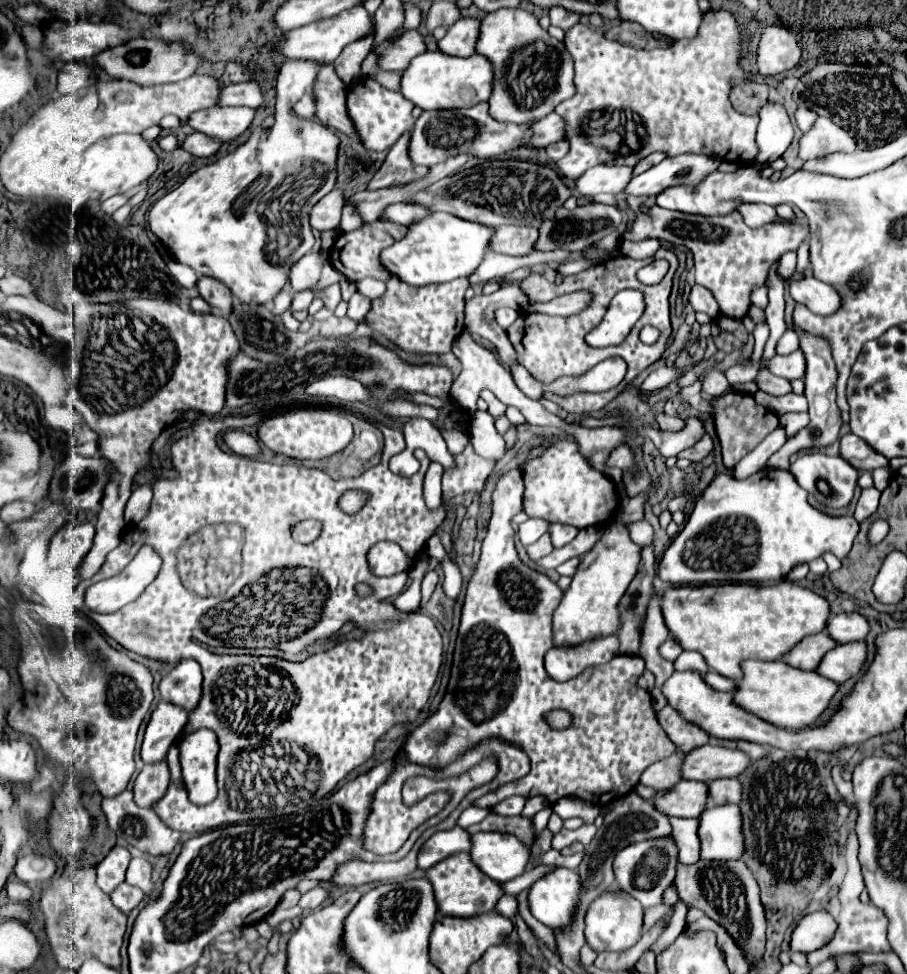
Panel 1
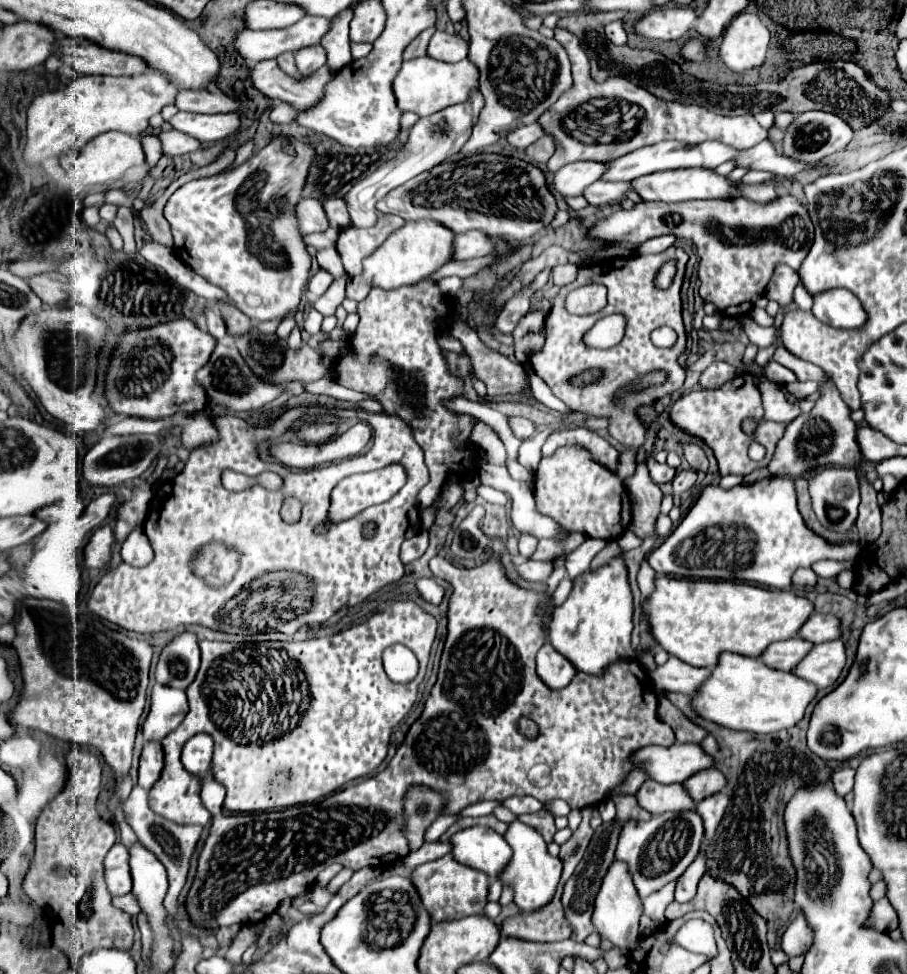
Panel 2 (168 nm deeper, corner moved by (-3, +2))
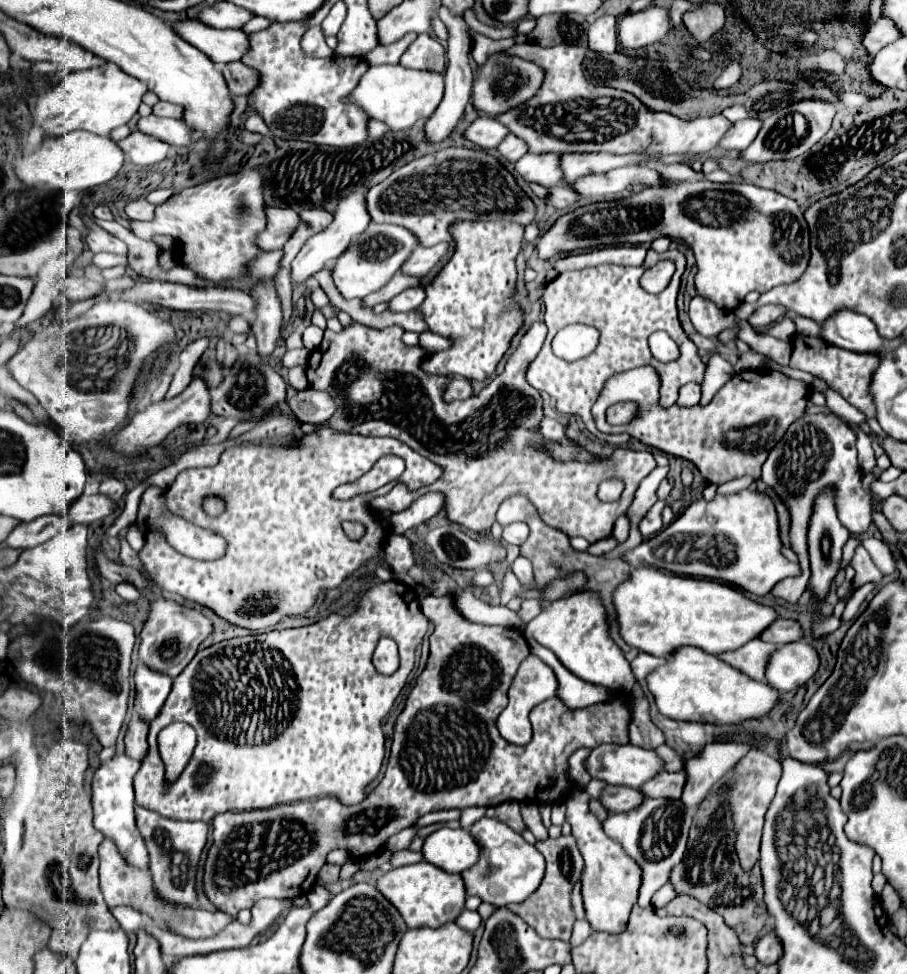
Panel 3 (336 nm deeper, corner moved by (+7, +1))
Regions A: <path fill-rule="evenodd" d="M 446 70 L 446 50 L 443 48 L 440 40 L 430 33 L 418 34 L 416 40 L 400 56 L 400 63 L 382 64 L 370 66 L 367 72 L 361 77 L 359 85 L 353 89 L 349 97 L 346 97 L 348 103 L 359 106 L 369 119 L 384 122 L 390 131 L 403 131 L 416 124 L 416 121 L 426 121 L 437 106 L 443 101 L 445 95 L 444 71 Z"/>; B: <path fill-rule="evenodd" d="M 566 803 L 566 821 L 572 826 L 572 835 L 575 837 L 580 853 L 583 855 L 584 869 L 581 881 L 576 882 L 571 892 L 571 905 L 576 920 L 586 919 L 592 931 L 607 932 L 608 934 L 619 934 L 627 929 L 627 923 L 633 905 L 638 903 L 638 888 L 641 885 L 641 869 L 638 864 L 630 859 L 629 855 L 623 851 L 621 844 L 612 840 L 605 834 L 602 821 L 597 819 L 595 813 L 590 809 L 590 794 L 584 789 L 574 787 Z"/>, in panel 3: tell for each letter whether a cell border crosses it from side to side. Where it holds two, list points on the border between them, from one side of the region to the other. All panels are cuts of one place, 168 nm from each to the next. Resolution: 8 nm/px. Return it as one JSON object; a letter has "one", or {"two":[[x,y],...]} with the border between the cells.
{"A":{"two":[[400,63],[407,67],[443,73]]},"B":{"two":[[580,881],[581,899],[586,918]]}}

